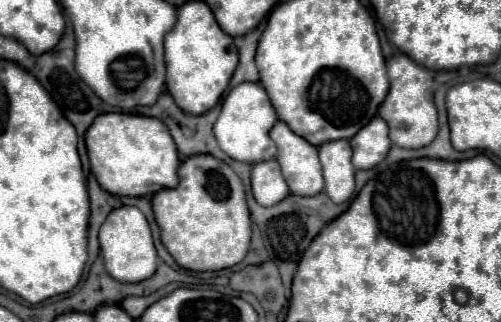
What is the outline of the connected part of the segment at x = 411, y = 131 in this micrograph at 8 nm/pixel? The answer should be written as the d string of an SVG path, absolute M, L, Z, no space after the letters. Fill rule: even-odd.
M398 52L388 60L390 90L378 108L378 116L386 120L390 128L390 140L402 148L428 146L438 134L438 114L432 100L432 74L424 66L418 66L412 58Z

